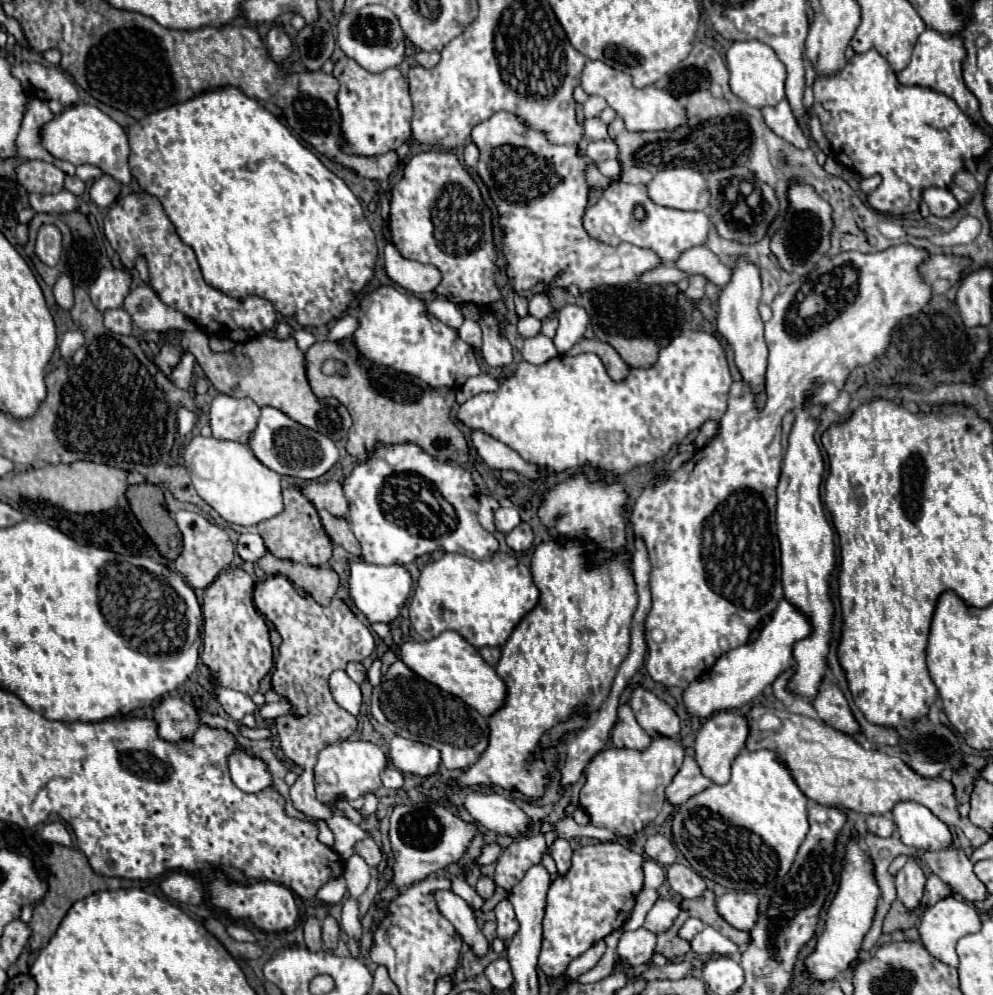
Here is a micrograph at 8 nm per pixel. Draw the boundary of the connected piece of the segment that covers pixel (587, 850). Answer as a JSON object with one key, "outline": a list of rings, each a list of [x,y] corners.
{"outline":[[[596,843],[574,851],[570,871],[552,881],[546,895],[546,915],[542,921],[544,941],[538,967],[548,977],[562,975],[572,959],[578,959],[592,943],[604,939],[628,921],[636,895],[642,891],[642,865],[644,857],[622,843]]]}

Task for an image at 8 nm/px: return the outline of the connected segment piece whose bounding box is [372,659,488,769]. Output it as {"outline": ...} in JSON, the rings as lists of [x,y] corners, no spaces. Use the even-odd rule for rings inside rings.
{"outline":[[[400,659],[372,691],[372,717],[394,735],[436,747],[446,769],[464,769],[476,763],[488,745],[486,717],[468,707],[462,699],[418,677]]]}

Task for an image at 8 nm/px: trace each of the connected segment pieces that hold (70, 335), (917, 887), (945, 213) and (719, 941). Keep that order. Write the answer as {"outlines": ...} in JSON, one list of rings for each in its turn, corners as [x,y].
{"outlines":[[[[72,329],[72,331],[66,331],[62,341],[60,341],[60,353],[62,357],[70,357],[74,355],[84,343],[84,337],[82,337],[82,331],[80,329]]],[[[908,859],[908,863],[896,873],[898,901],[902,901],[908,911],[914,911],[920,905],[924,885],[926,885],[924,871],[914,859]]],[[[932,187],[932,189],[926,189],[922,197],[924,197],[924,203],[930,207],[932,215],[936,217],[950,217],[954,211],[960,209],[960,203],[956,201],[956,197],[946,189]]],[[[706,927],[702,933],[698,933],[698,937],[694,937],[690,945],[698,955],[734,955],[738,951],[738,945],[714,927]]]]}

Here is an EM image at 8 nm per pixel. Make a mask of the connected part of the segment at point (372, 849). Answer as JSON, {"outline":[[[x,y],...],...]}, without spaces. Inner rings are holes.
{"outline":[[[364,839],[364,841],[358,841],[356,845],[354,845],[354,851],[356,851],[356,855],[360,855],[370,867],[377,867],[383,858],[382,851],[376,843],[374,843],[374,839]]]}

